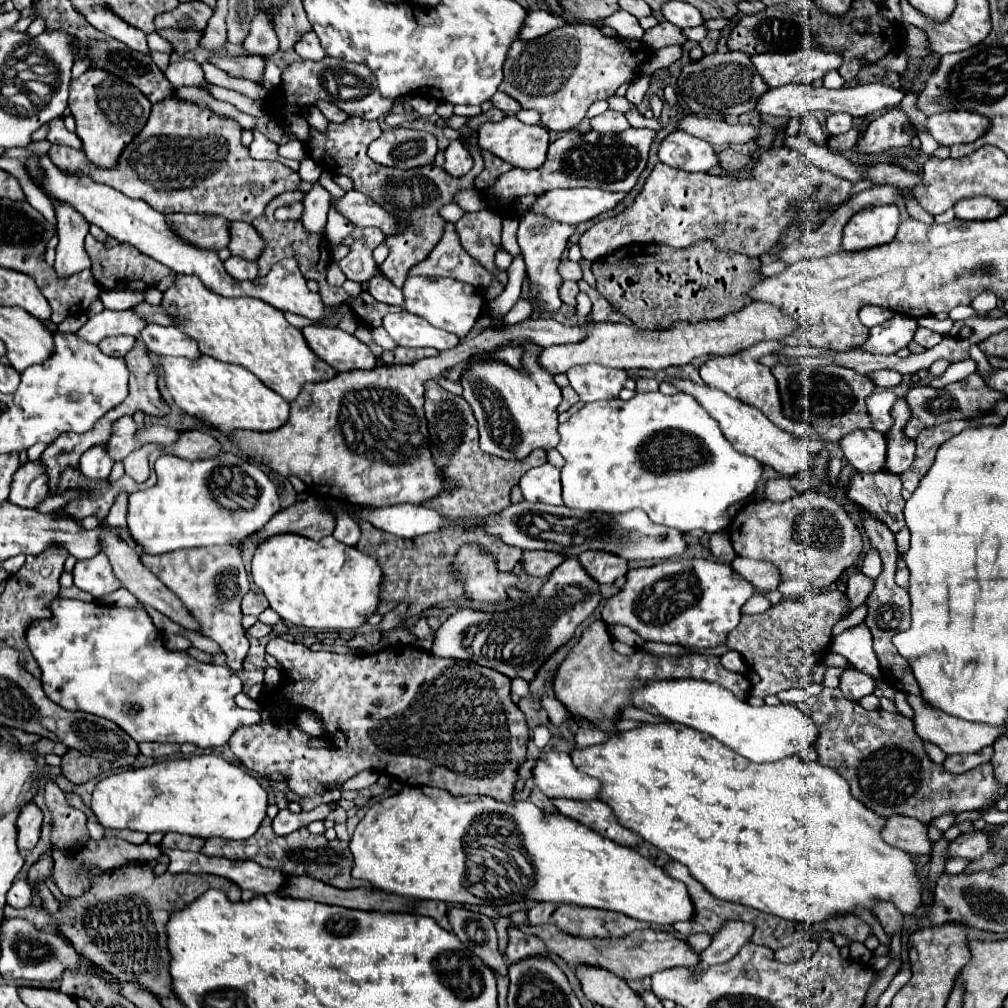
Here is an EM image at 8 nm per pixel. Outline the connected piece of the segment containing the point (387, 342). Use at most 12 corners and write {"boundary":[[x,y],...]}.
{"boundary":[[383,327],[371,331],[373,341],[383,349],[393,349],[397,343]]}

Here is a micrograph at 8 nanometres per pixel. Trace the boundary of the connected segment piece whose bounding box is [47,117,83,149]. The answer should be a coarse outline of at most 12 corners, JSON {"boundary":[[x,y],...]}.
{"boundary":[[63,119],[49,123],[47,141],[53,145],[67,145],[81,149],[81,139],[69,133]]}

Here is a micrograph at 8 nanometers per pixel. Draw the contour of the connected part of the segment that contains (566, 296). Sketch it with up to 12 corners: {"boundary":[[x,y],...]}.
{"boundary":[[563,281],[563,303],[575,305],[577,281]]}

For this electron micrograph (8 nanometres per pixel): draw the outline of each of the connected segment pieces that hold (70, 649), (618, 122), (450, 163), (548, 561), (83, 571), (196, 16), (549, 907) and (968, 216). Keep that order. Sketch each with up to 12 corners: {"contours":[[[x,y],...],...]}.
{"contours":[[[55,597],[29,625],[45,695],[137,743],[263,723],[229,667],[143,609]],[[605,111],[591,119],[597,133],[621,133],[629,129],[623,113]],[[461,139],[445,149],[443,169],[461,177],[473,169],[473,157]],[[523,551],[521,569],[549,575],[565,557],[551,551]],[[105,553],[77,561],[75,585],[93,597],[107,595],[113,571]],[[201,1],[181,3],[155,19],[165,27],[207,27],[213,9]],[[535,903],[529,909],[529,925],[549,923],[557,905]],[[991,197],[961,199],[955,213],[963,221],[985,221],[1007,209]]]}

